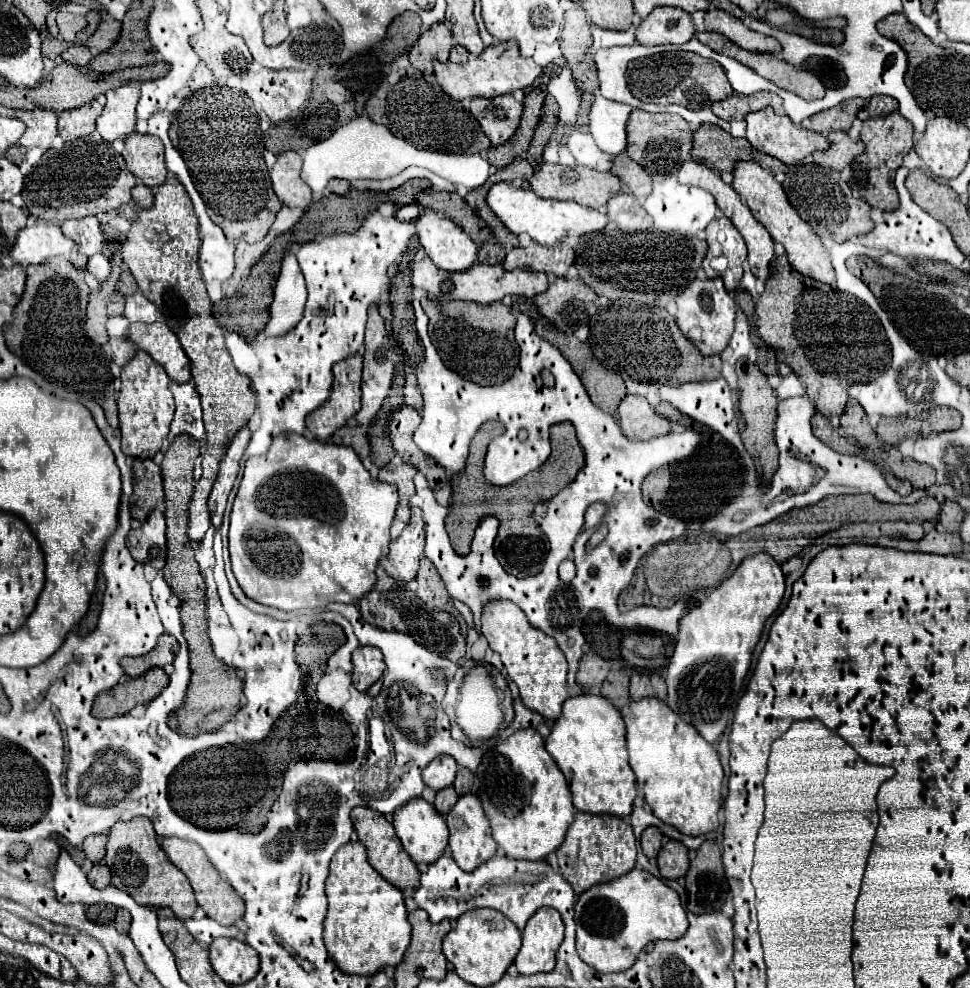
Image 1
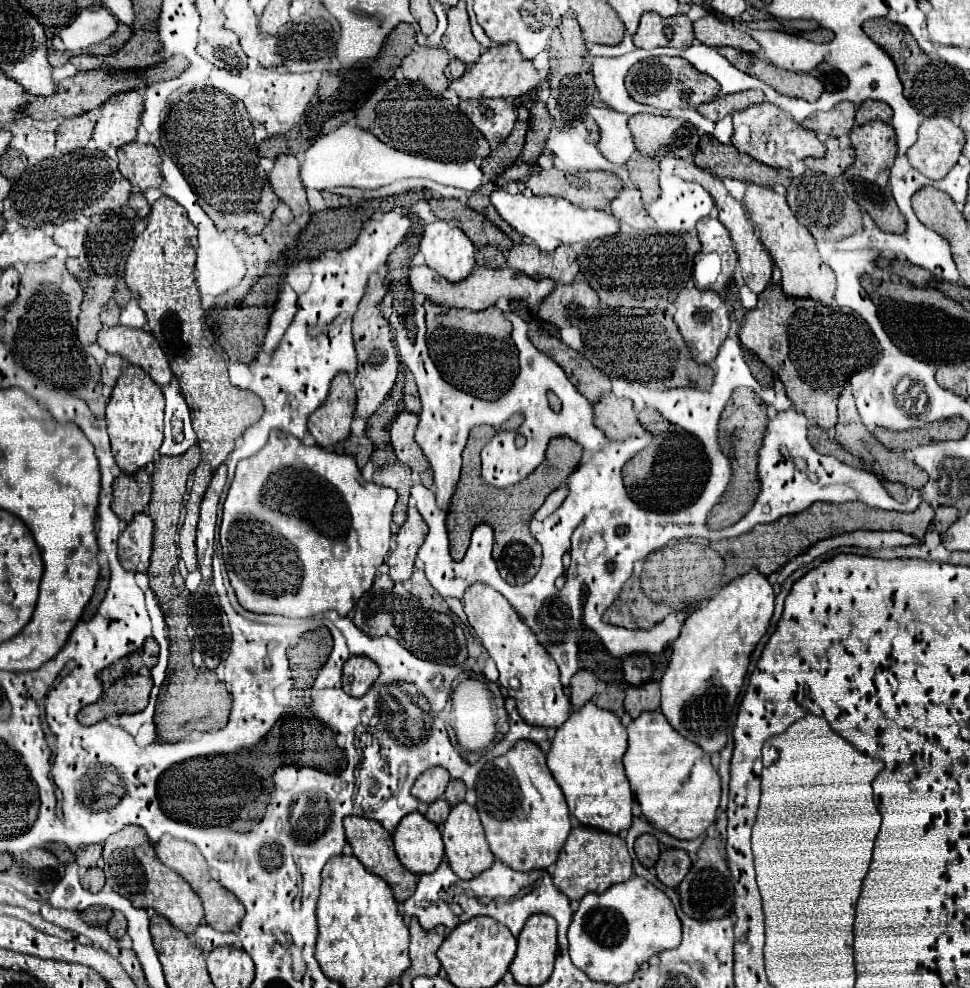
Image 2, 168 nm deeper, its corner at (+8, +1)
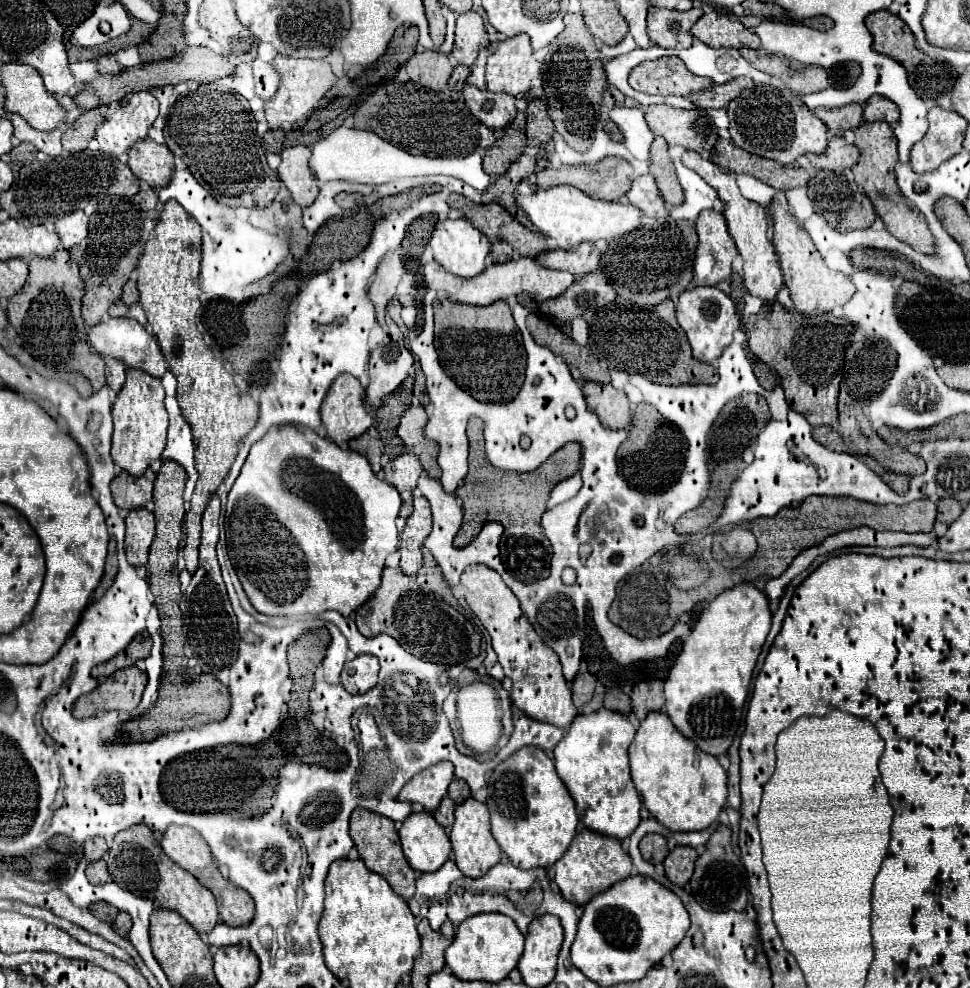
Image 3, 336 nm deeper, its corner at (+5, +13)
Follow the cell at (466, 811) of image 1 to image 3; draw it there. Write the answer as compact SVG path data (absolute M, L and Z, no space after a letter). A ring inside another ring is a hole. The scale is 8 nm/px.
M468 798L460 806L456 806L456 820L452 824L450 842L452 842L452 850L456 854L456 866L468 878L482 878L502 858L502 852L500 852L494 836L490 834L490 814L488 814L488 808L486 808L486 804L474 800L474 798Z

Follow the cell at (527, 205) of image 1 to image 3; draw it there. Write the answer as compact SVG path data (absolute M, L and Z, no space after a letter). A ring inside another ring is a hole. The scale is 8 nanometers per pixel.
M556 186L556 188L548 188L548 190L538 190L532 196L516 196L518 206L528 214L528 218L532 220L532 224L536 226L536 230L540 230L546 238L550 238L550 244L554 249L570 250L572 246L580 244L580 242L594 242L594 240L616 240L622 238L624 234L640 228L640 210L632 204L624 204L624 202L604 202L604 200L594 200L590 196L586 196L584 192L580 192L578 188L572 186Z

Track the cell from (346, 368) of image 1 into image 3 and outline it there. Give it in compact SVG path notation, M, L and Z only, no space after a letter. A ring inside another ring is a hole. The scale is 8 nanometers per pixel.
M342 374L334 380L320 414L328 438L334 438L338 446L344 446L350 438L358 438L374 426L374 416L366 412L364 398L366 392L354 376Z

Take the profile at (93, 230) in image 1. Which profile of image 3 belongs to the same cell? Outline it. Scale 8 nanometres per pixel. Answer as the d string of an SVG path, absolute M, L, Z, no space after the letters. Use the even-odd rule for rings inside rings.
M74 210L70 214L58 218L55 221L55 231L62 240L62 246L70 250L78 242L82 242L88 234L88 216L82 210Z

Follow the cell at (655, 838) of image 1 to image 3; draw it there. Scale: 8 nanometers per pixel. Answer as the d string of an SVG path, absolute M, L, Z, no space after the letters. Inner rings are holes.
M648 834L648 836L644 836L642 842L640 842L640 850L642 850L644 860L650 862L650 864L660 864L668 856L666 838L660 836L660 834Z

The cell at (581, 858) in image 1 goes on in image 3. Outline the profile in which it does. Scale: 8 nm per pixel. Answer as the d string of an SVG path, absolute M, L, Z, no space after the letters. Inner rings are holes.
M588 828L580 830L566 854L554 864L554 876L552 880L560 888L560 894L578 906L588 904L596 894L608 890L614 882L620 882L622 878L628 878L632 870L632 860L624 852L620 840L592 832Z

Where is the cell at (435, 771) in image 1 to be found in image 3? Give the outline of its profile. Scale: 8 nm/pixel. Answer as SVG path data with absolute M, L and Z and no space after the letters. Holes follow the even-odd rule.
M438 762L432 768L426 768L418 772L412 780L408 780L396 800L410 802L426 812L434 812L440 806L442 798L446 796L452 780L454 766L450 762Z

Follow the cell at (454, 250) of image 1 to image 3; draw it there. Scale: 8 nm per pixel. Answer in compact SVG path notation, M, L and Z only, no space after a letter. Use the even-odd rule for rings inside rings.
M448 218L436 224L436 230L430 238L430 246L434 252L434 260L442 264L450 274L462 276L462 278L474 278L476 274L482 274L488 268L488 256L490 256L490 242L488 238L476 230L470 224L470 230L464 230L464 218Z

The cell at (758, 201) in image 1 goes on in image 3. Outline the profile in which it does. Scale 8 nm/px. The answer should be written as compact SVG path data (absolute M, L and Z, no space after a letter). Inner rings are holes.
M784 192L776 194L776 202L772 204L772 216L774 216L774 246L780 258L780 268L784 272L784 284L790 290L794 310L804 316L816 316L826 314L834 306L844 306L856 292L852 280L840 272L830 270L822 256L816 252L810 236L802 230L802 226L788 214L788 202Z

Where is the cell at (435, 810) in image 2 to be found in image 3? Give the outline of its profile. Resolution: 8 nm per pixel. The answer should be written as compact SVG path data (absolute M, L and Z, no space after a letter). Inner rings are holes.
M446 796L446 798L442 798L442 802L440 802L440 808L436 810L436 814L434 814L434 818L436 818L436 822L440 824L440 826L444 826L444 828L450 828L452 826L452 822L454 822L454 808L456 808L456 804Z

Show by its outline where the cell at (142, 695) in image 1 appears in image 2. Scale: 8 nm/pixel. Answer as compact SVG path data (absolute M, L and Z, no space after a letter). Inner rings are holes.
M131 674L125 678L119 678L115 684L111 684L109 690L103 692L103 696L81 708L77 714L79 722L85 726L91 726L109 714L123 714L123 712L141 712L145 710L149 702L149 692L153 688L153 678Z

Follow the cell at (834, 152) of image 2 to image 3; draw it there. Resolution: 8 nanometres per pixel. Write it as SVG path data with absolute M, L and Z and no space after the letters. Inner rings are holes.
M834 136L828 142L828 148L824 154L808 154L808 160L818 170L832 170L832 172L844 172L846 168L852 168L860 158L860 152L854 144L848 144L844 138Z

